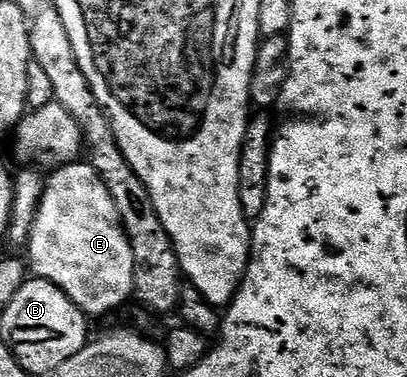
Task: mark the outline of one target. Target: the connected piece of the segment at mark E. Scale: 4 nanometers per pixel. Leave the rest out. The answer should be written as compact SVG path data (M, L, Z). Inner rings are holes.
M79 160L70 162L67 166L57 167L53 171L54 175L49 175L46 181L46 191L42 194L40 200L40 208L36 212L36 220L32 224L32 232L28 243L28 251L30 250L30 258L28 257L28 266L37 277L48 280L52 284L56 284L56 288L60 288L73 300L73 302L82 309L82 313L87 316L93 314L106 314L109 310L114 310L117 306L122 306L126 301L131 301L134 292L134 257L132 256L132 248L128 236L122 227L120 216L116 212L116 204L112 204L112 196L108 192L108 188L104 184L102 177L94 171L89 161Z

